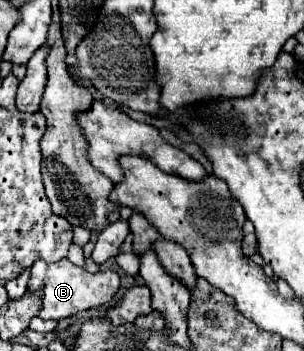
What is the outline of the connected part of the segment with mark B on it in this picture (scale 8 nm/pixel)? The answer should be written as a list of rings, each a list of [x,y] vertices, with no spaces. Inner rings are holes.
[[[37,260],[31,268],[31,278],[29,278],[27,290],[31,290],[31,292],[43,290],[43,308],[39,312],[39,318],[61,320],[61,318],[67,318],[67,316],[75,316],[81,310],[99,308],[103,304],[109,304],[119,290],[119,274],[115,270],[91,274],[85,268],[71,264],[69,260],[59,260],[59,262],[53,262],[53,264]]]

